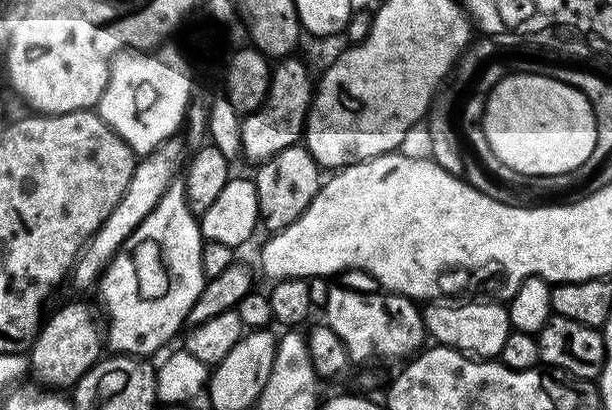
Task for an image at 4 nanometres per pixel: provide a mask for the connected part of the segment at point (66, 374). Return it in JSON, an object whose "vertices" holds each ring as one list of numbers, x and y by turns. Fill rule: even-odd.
{"vertices":[[75,301,59,308,44,320,40,332,29,348,30,368,39,373,43,384,51,389,69,387,81,381,86,370,96,364,102,356,103,335,92,320,93,313,88,305]]}

